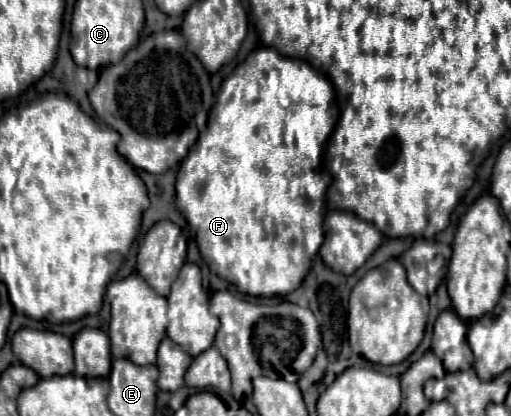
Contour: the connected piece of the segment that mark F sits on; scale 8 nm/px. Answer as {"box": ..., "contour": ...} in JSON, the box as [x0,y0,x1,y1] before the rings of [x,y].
{"box":[176,47,334,297],"contour":[[[270,47],[256,49],[228,79],[224,79],[204,133],[200,133],[196,145],[192,145],[190,153],[180,163],[176,181],[178,211],[194,229],[198,249],[210,265],[210,271],[236,285],[240,293],[274,297],[296,291],[312,265],[312,257],[317,255],[324,241],[323,193],[326,193],[332,177],[322,167],[322,155],[324,145],[334,131],[332,101],[332,83],[310,63],[296,57],[284,57]]]}

